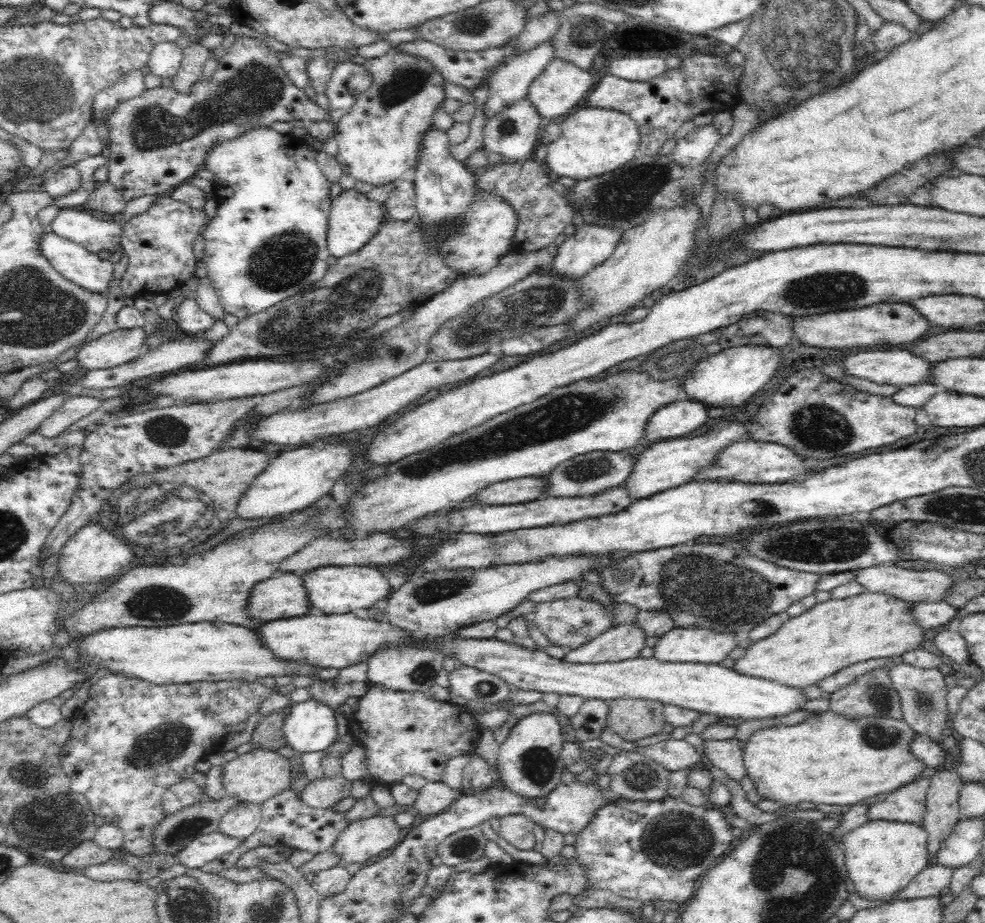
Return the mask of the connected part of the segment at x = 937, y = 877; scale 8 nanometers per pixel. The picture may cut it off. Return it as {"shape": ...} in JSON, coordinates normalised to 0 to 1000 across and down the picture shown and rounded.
{"shape":[[[948,934],[946,937],[938,939],[927,952],[919,963],[912,965],[904,975],[913,974],[929,974],[934,972],[943,972],[951,970],[958,964],[965,957],[968,950],[968,943],[965,938],[958,938]]]}

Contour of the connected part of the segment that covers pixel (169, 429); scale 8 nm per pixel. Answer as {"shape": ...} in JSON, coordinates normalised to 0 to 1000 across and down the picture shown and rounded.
{"shape":[[[256,428],[214,437],[197,437],[192,440],[173,440],[165,443],[154,441],[138,446],[126,446],[122,451],[116,451],[112,457],[98,458],[85,467],[85,478],[81,482],[81,492],[79,494],[81,504],[80,527],[77,527],[73,544],[69,546],[67,555],[61,560],[57,570],[49,580],[44,600],[49,603],[53,602],[55,598],[62,596],[64,589],[81,570],[87,570],[94,561],[104,559],[106,546],[110,545],[111,538],[116,535],[116,531],[124,529],[132,517],[157,512],[174,505],[185,504],[186,501],[198,499],[215,492],[229,475],[234,462],[246,451],[250,451],[260,438],[262,438],[262,429]]]}

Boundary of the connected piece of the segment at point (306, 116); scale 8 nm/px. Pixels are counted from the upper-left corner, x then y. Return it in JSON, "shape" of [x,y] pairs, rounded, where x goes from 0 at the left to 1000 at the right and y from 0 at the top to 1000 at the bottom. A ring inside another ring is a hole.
{"shape":[[[243,39],[239,40],[239,44],[236,48],[232,56],[222,65],[221,72],[217,77],[217,80],[210,88],[201,88],[197,93],[194,93],[193,100],[191,102],[179,101],[177,94],[166,95],[158,94],[155,96],[148,96],[142,104],[133,106],[132,108],[127,108],[123,111],[112,124],[111,126],[111,145],[112,145],[112,155],[109,158],[112,161],[113,169],[109,173],[110,181],[110,193],[116,202],[124,209],[126,212],[126,218],[134,217],[138,212],[152,212],[158,211],[162,212],[164,208],[169,206],[175,206],[177,202],[183,202],[185,197],[192,196],[197,193],[200,189],[200,185],[204,182],[207,182],[207,173],[211,163],[219,156],[219,154],[225,154],[225,152],[234,152],[234,150],[240,150],[242,145],[246,145],[248,141],[254,141],[254,139],[266,139],[266,137],[274,137],[277,132],[292,132],[294,130],[307,130],[309,133],[313,132],[325,132],[326,130],[333,130],[334,121],[327,118],[324,114],[321,114],[320,111],[315,109],[309,96],[301,94],[299,91],[296,91],[294,83],[290,81],[290,77],[284,73],[284,64],[278,60],[276,52],[272,51],[270,47],[266,44],[259,43],[252,39]]]}

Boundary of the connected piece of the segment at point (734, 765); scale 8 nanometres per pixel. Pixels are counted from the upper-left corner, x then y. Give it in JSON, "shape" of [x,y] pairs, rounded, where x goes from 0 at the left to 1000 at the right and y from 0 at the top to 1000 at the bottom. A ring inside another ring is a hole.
{"shape":[[[747,800],[717,802],[715,811],[722,828],[733,834],[744,846],[751,847],[758,840],[754,828],[753,806]]]}

